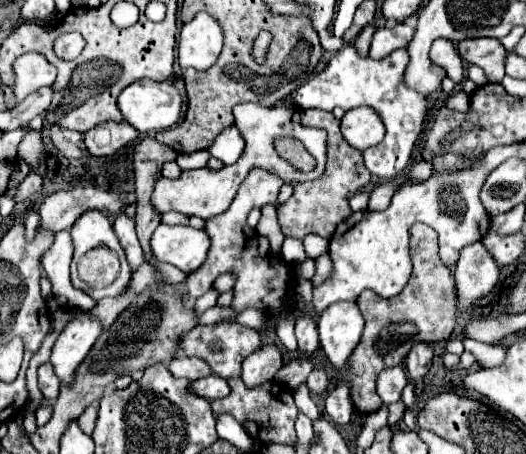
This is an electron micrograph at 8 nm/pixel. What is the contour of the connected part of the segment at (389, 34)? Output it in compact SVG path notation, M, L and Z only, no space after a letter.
M400 23L400 25L394 25L394 27L382 27L374 33L374 39L372 39L372 47L370 47L370 57L372 59L382 59L386 57L388 53L396 51L396 49L402 49L410 43L414 35L414 27L406 25L406 23Z

